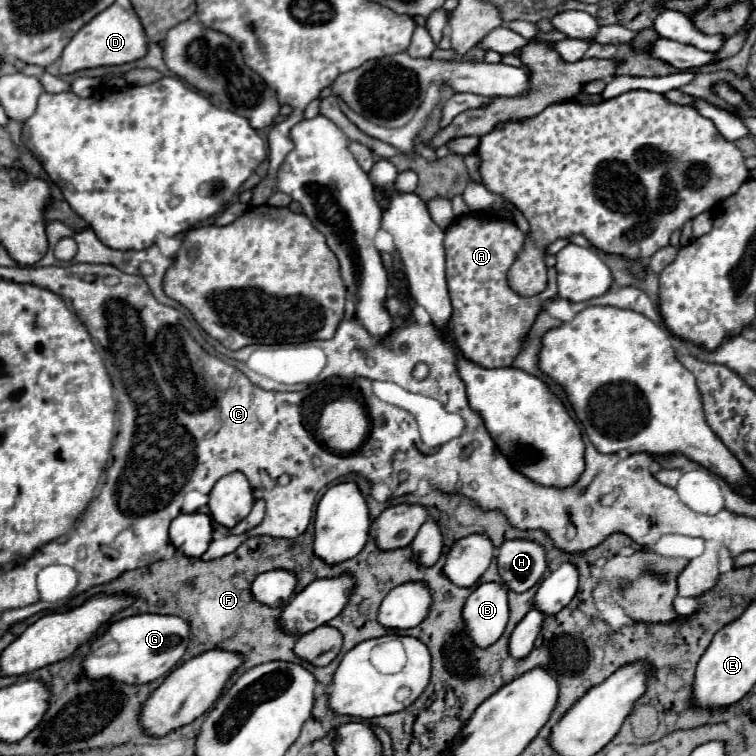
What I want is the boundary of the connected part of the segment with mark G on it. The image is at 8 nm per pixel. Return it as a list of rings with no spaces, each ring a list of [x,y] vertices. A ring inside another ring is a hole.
[[[138,614],[112,622],[106,632],[92,640],[88,654],[82,660],[88,680],[116,680],[122,684],[148,684],[166,676],[182,658],[188,646],[188,624],[178,616]]]

